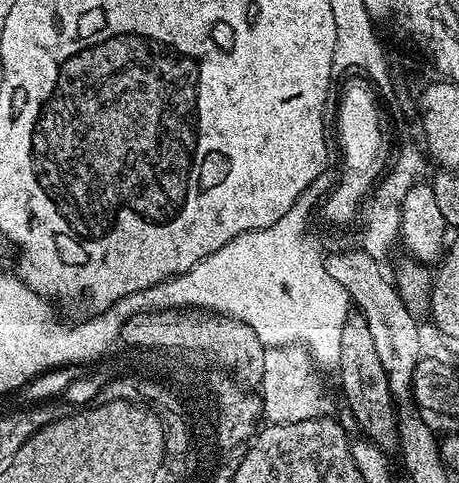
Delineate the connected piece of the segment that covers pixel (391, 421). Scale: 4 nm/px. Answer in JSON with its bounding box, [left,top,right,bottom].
[335,309,398,449]

